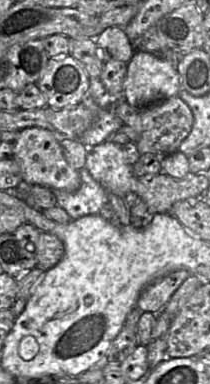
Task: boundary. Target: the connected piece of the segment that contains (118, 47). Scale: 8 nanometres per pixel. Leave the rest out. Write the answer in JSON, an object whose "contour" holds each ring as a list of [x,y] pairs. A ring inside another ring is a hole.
{"contour":[[[108,27],[94,39],[102,60],[128,63],[134,55],[133,48],[121,27]]]}

